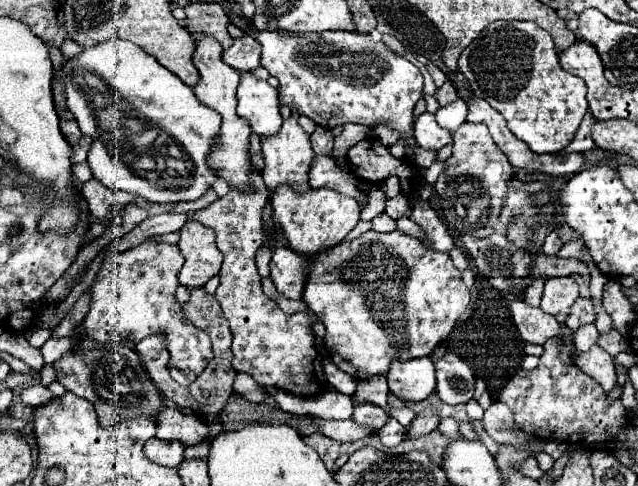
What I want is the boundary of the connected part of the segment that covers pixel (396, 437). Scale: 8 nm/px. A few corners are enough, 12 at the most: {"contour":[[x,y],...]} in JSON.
{"contour":[[394,417],[378,431],[386,447],[398,445],[406,435]]}

